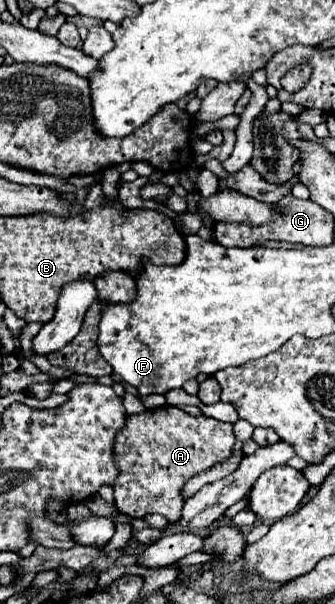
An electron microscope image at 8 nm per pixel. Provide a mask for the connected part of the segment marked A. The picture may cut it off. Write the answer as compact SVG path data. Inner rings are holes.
M166 405L166 407L154 409L154 411L128 415L124 427L118 431L118 435L114 439L114 453L118 455L118 457L114 457L114 463L118 469L118 477L114 481L116 509L132 519L142 519L150 513L158 513L158 515L164 515L170 523L176 523L182 513L182 505L184 505L184 499L182 499L184 483L190 477L198 475L200 471L206 471L212 465L228 459L234 443L236 443L236 437L234 437L230 423L208 419L204 415L192 417L176 407Z

